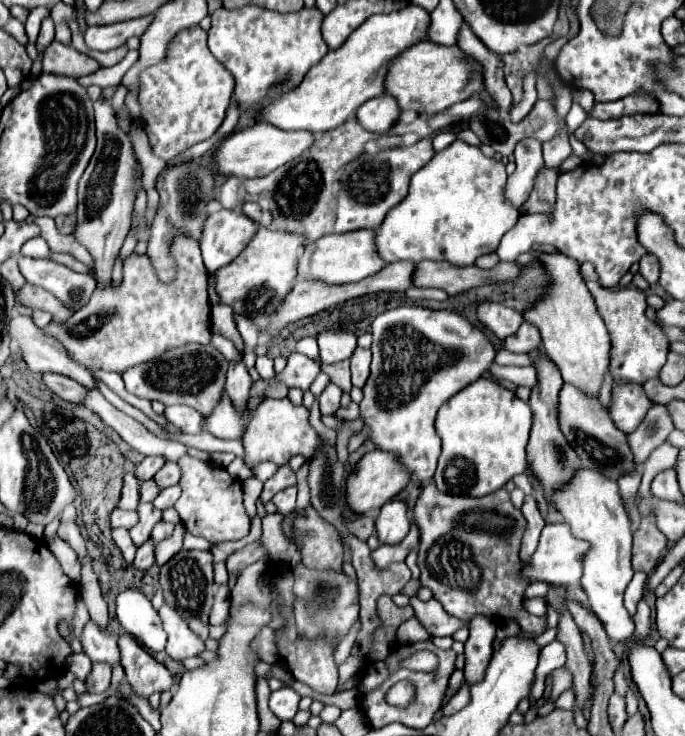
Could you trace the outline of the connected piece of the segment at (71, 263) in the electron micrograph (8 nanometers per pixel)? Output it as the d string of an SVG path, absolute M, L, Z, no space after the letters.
M52 254L52 259L62 265L65 265L69 267L72 270L75 270L76 272L85 273L88 274L89 268L81 263L80 261L76 260L72 255L70 254Z

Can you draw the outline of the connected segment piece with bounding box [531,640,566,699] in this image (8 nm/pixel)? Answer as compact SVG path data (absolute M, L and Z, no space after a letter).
M558 640L550 642L548 646L542 648L540 652L540 662L535 672L535 682L531 688L531 695L535 699L543 697L545 689L545 679L552 670L562 668L566 664L566 652L564 652L564 644L560 644Z

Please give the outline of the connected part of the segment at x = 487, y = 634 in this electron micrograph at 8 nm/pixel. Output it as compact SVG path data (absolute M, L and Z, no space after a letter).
M472 616L468 622L470 638L466 640L464 656L466 656L466 682L478 682L484 676L484 670L492 658L492 642L496 634L496 622L486 616Z

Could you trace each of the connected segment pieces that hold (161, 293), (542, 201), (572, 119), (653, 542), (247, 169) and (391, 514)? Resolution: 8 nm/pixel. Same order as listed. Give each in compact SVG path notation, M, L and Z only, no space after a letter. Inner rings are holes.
M176 234L176 236L172 238L172 244L170 244L170 256L172 256L172 260L176 262L176 276L174 276L172 282L164 284L164 282L156 276L156 270L152 268L152 262L150 262L150 256L148 256L148 254L136 254L136 252L132 252L132 254L124 260L124 276L122 276L122 282L120 282L118 286L112 286L112 282L110 282L108 288L96 288L94 294L92 294L92 298L90 298L90 302L88 302L84 308L80 308L76 314L72 314L72 318L68 318L64 324L54 324L54 322L48 324L46 332L52 334L54 338L58 338L58 340L66 346L68 354L70 354L76 362L84 364L86 368L102 368L102 370L118 372L118 374L124 374L128 368L134 368L136 364L144 364L144 362L156 360L156 356L162 356L164 352L168 352L168 348L178 348L178 346L184 346L184 344L210 344L210 342L212 342L212 330L210 330L210 308L212 308L212 304L210 304L210 300L208 300L208 270L204 268L204 262L202 262L202 256L200 256L200 248L198 248L196 240L192 240L190 236Z
M542 168L536 176L536 184L528 196L528 200L522 206L524 214L536 214L536 212L552 212L554 198L556 198L556 180L558 170Z
M574 102L572 108L570 108L570 112L568 112L568 116L565 117L565 122L569 131L575 131L586 118L588 118L588 114L584 112L584 108Z
M654 516L642 518L640 528L634 532L634 548L632 548L632 566L634 570L652 572L658 564L662 550L666 550L666 536L656 528Z
M256 122L250 128L234 130L230 136L226 136L214 152L214 162L216 162L218 172L224 174L224 176L258 178L258 176L266 176L268 172L280 168L288 160L294 160L312 142L314 142L312 132L286 132L286 130L280 130L272 124Z
M392 500L388 504L384 504L380 508L380 514L376 518L376 532L378 532L378 540L380 544L400 544L406 534L408 534L408 528L410 528L410 522L408 522L408 516L406 516L408 508L404 502L398 502L398 500Z

